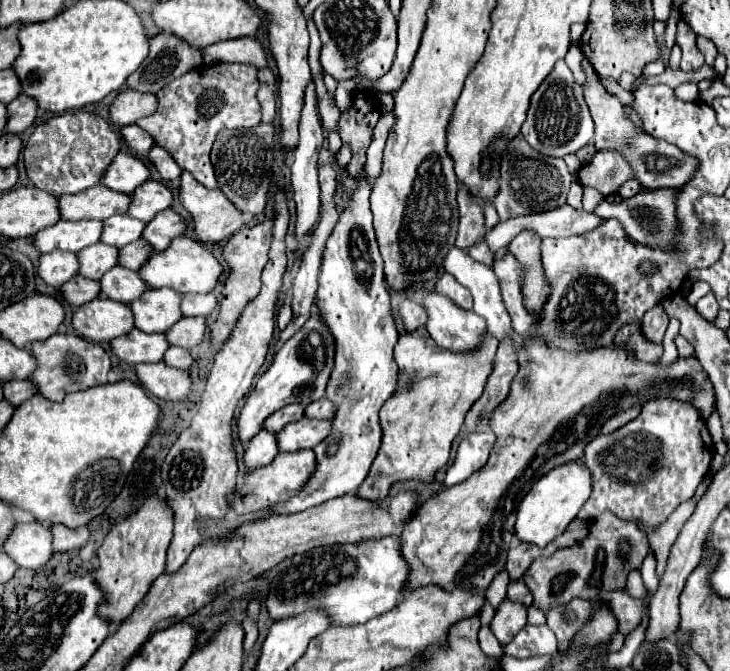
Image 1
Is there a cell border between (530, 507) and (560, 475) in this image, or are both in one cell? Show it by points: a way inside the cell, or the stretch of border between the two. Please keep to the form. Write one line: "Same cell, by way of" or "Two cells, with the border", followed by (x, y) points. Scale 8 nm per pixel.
Same cell, by way of (547, 491)

